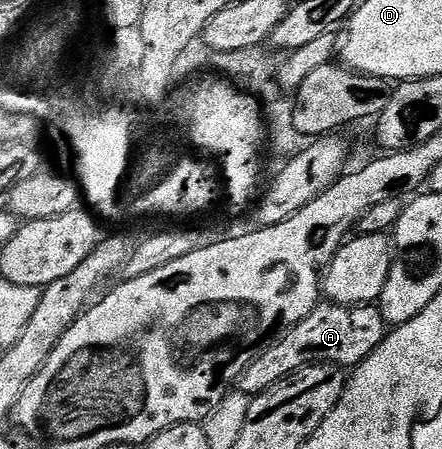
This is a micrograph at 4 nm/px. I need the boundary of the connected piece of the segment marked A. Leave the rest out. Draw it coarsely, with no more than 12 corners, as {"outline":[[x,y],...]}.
{"outline":[[320,303],[237,381],[248,398],[313,364],[354,369],[385,339],[378,307]]}

